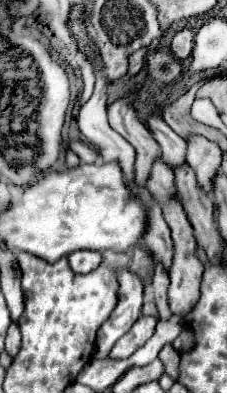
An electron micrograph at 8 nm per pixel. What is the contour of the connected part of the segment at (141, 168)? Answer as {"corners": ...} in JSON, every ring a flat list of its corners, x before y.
{"corners":[[119,98,113,104,109,104,107,112,109,112,111,128,115,132,119,132,135,148,135,152,137,152,135,182,139,186,145,186,149,172,151,172,151,164,161,154,159,144,153,140,149,130,141,124,141,120,137,118,137,110,133,108,133,104,127,98]]}

